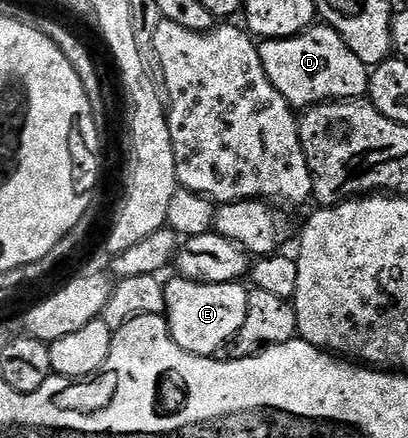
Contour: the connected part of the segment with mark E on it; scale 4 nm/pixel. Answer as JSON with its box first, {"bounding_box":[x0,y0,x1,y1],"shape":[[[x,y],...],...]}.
{"bounding_box":[164,277,250,357],"shape":[[[173,277],[173,280],[164,284],[165,288],[165,311],[164,316],[169,325],[169,338],[192,355],[213,357],[224,348],[225,342],[234,339],[243,329],[243,320],[247,317],[247,301],[249,300],[250,288],[244,287],[244,282],[236,283],[196,283],[190,279]]]}

